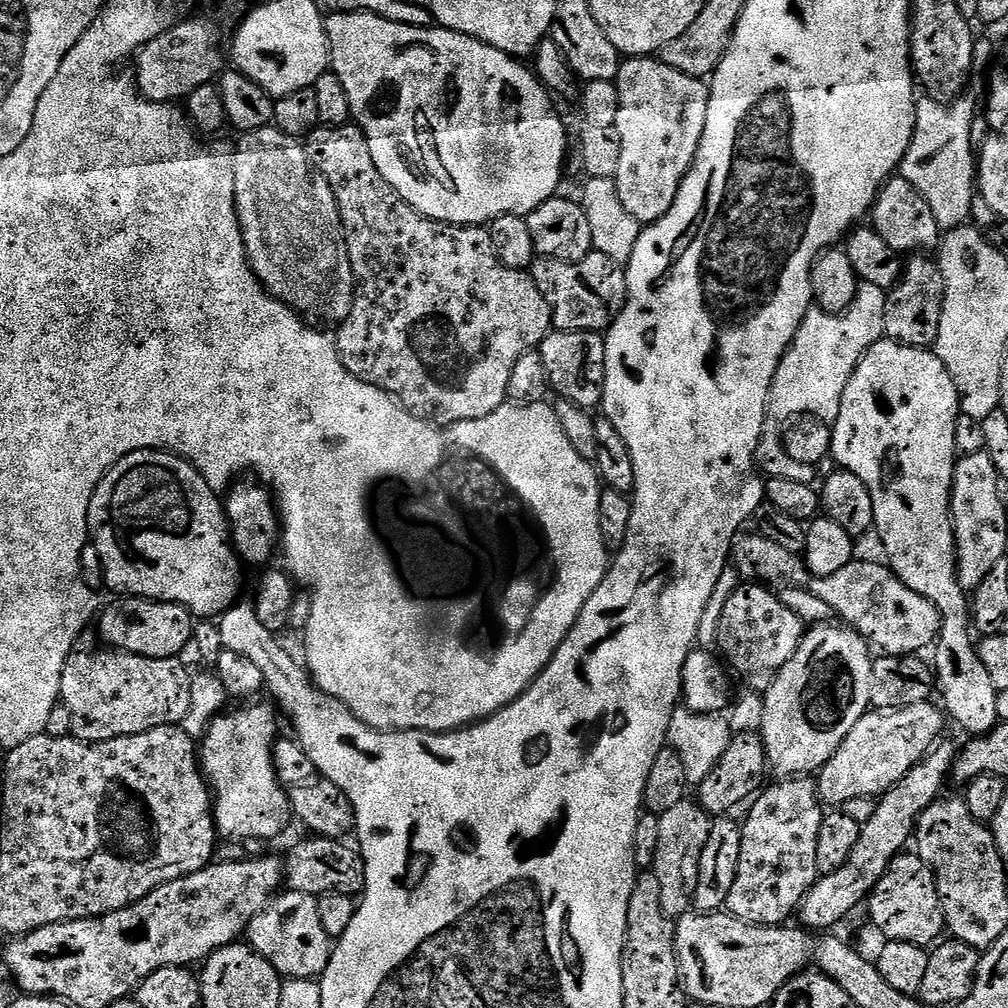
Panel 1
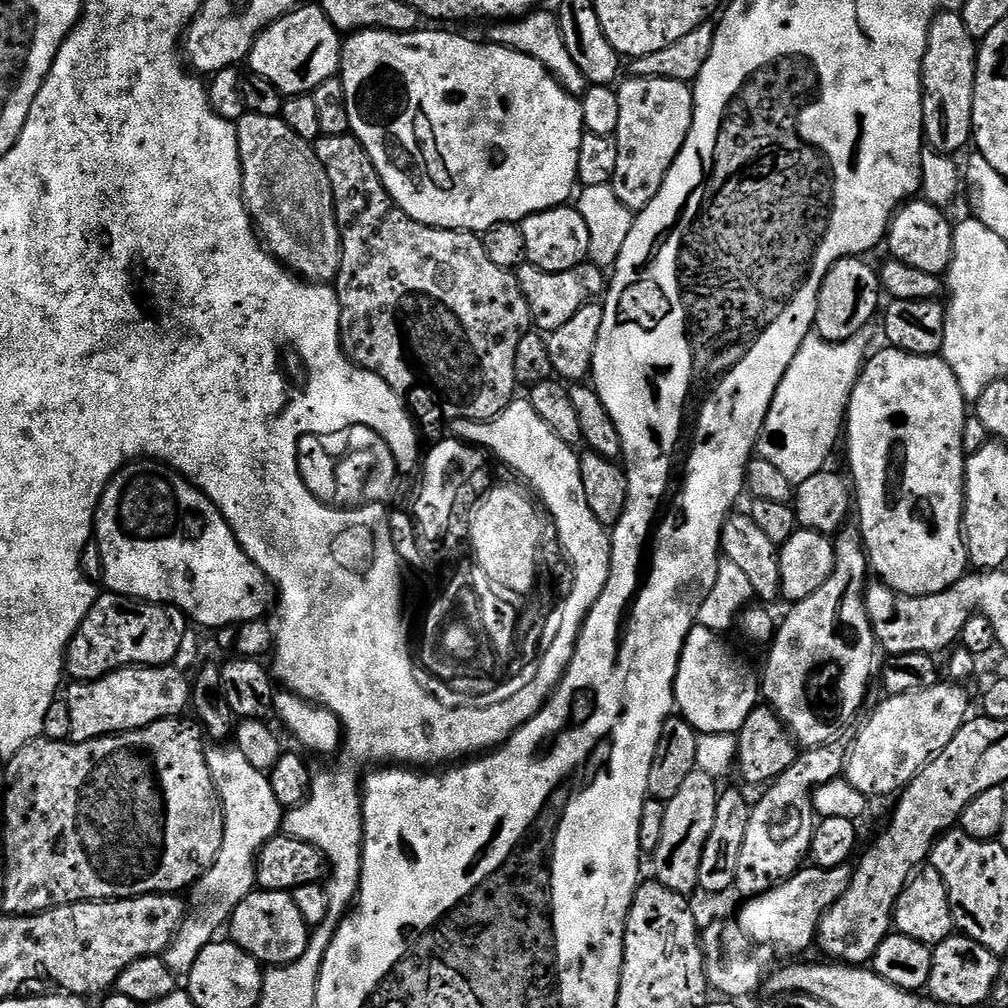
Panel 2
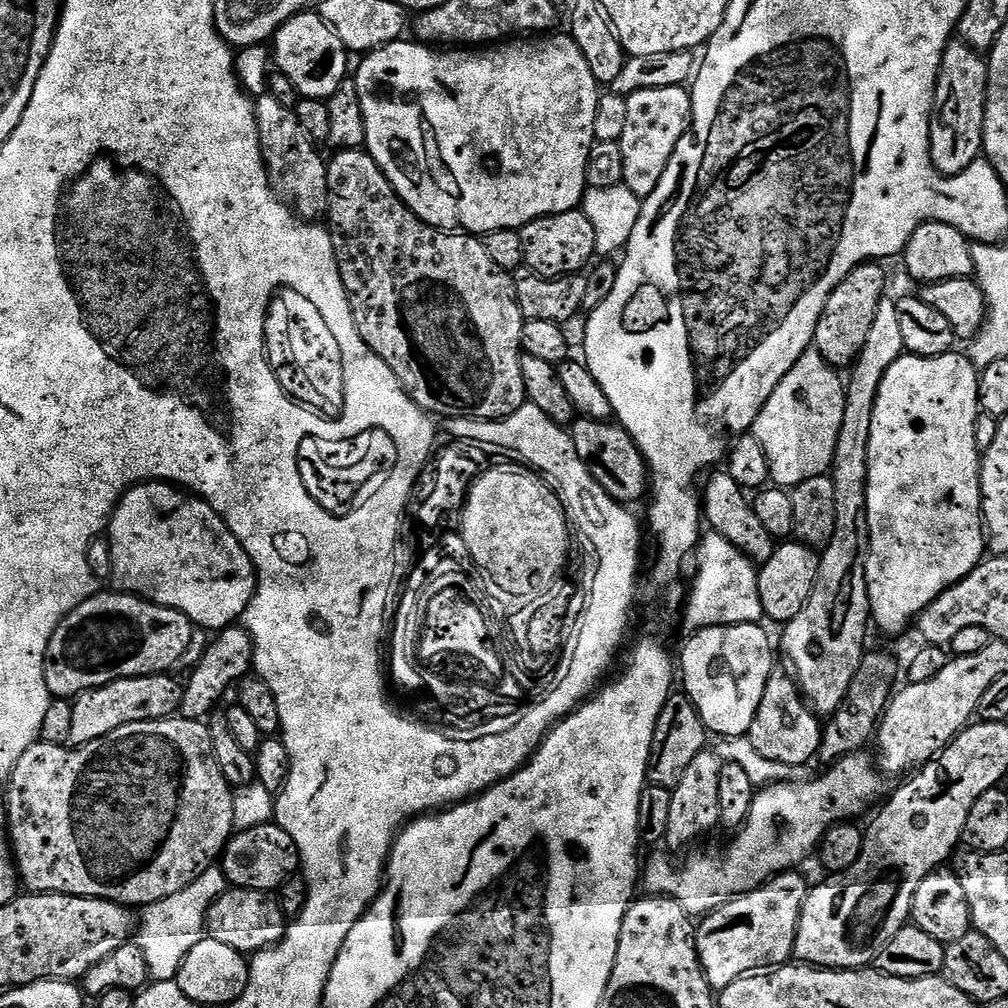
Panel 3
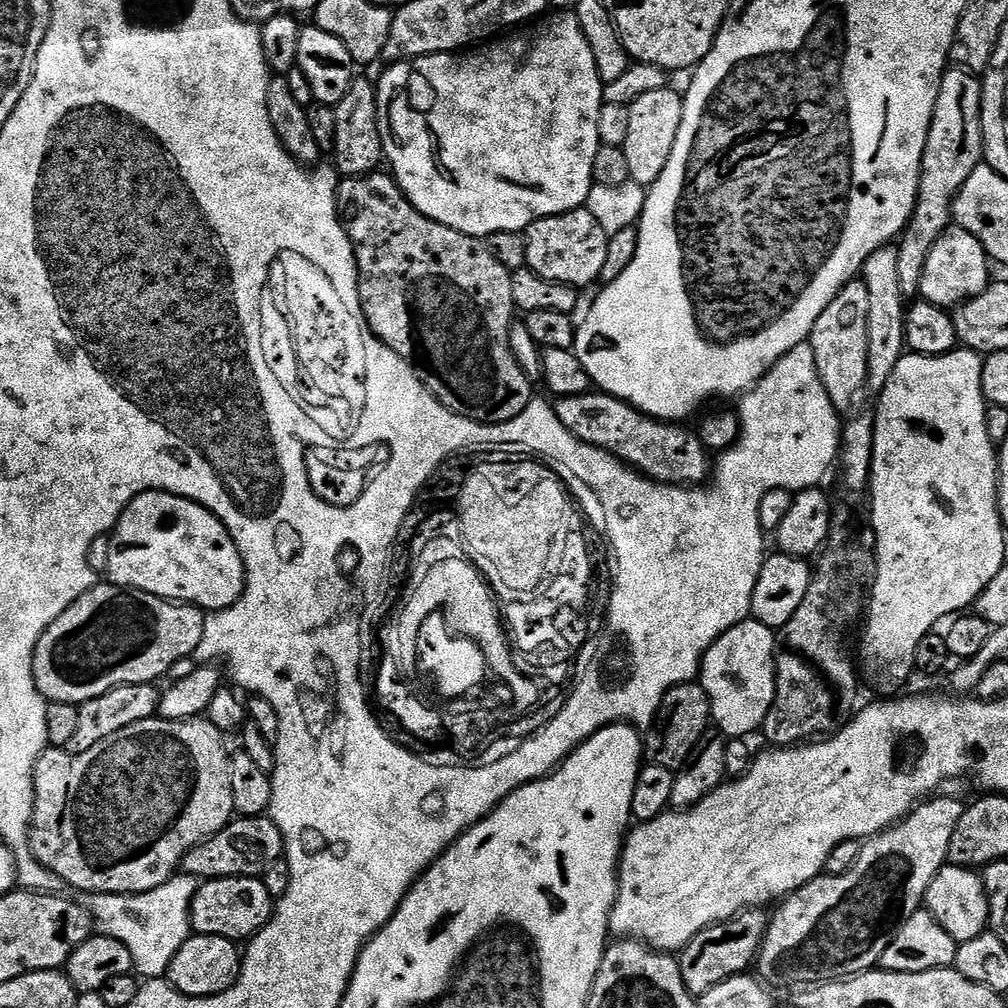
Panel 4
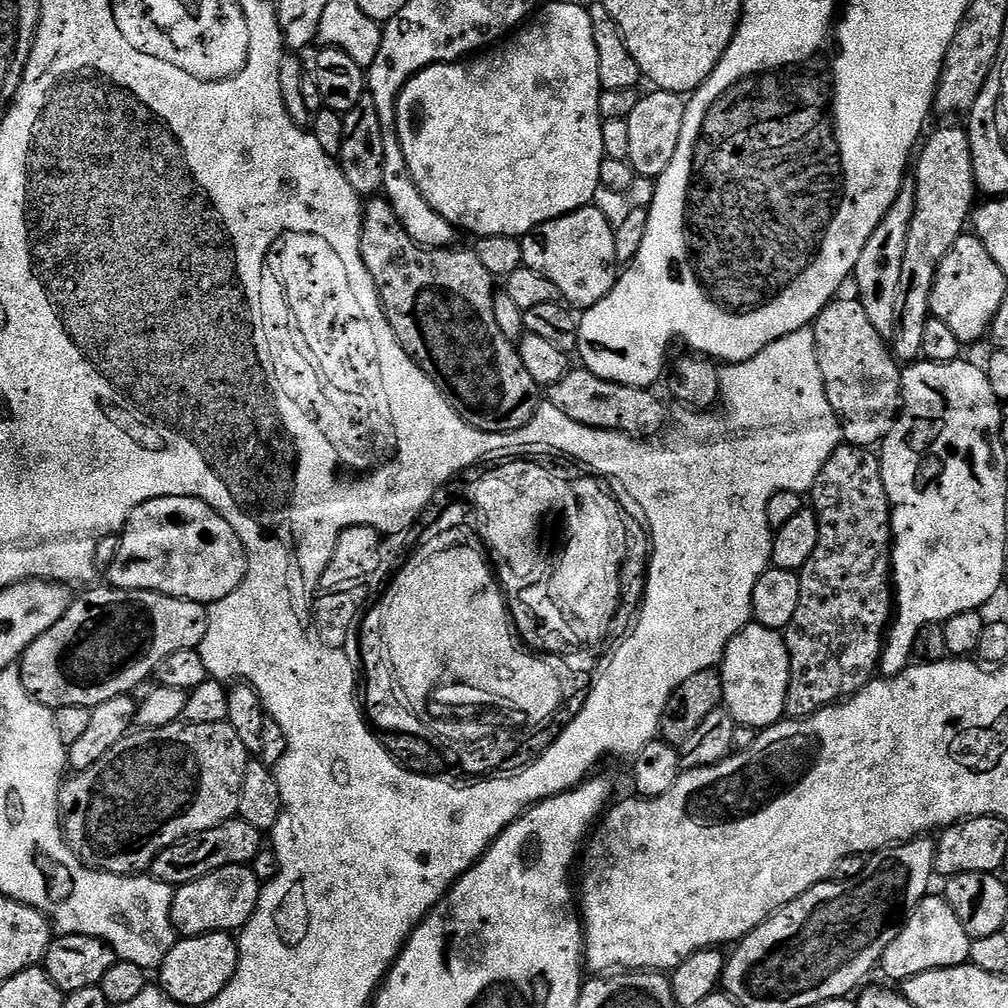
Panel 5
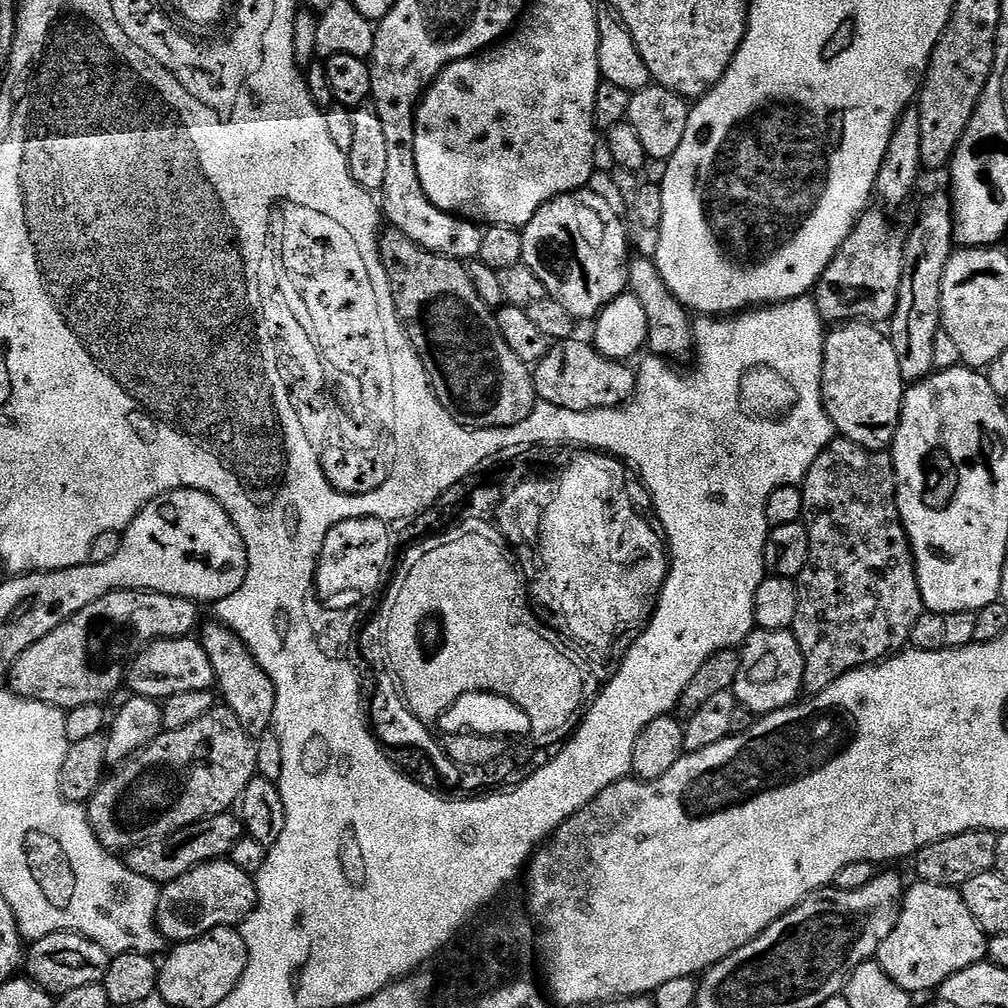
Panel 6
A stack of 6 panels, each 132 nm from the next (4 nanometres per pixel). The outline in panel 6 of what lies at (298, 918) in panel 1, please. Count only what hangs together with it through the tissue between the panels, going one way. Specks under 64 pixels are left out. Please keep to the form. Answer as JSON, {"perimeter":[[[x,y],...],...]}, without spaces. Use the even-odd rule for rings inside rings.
{"perimeter":[[[231,859],[211,860],[209,864],[198,866],[190,870],[190,874],[182,874],[182,878],[161,887],[156,925],[165,941],[193,940],[215,928],[239,925],[256,907],[256,898],[256,882],[249,873],[238,870],[238,866],[234,866]]]}

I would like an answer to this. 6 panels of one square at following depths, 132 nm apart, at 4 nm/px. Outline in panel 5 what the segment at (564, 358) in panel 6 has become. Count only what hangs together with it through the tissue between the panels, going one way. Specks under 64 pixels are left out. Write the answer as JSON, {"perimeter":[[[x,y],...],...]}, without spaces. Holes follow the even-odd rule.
{"perimeter":[[[576,366],[547,389],[546,400],[547,403],[558,406],[558,410],[562,410],[566,418],[582,422],[582,426],[611,432],[626,432],[629,436],[648,438],[665,427],[664,404],[654,393],[655,391],[647,388],[635,388],[603,380],[598,378],[598,374],[589,372],[587,368]]]}

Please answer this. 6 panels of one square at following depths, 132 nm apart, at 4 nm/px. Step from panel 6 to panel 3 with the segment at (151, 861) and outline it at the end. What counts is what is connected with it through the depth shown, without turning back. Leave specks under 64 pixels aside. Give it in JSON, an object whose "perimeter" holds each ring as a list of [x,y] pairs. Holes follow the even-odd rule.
{"perimeter":[[[269,822],[253,828],[241,828],[232,835],[222,853],[222,867],[224,877],[228,879],[231,887],[272,894],[280,889],[282,882],[286,882],[286,878],[297,875],[301,871],[300,851],[296,849],[294,838],[290,838],[290,834],[286,834],[286,830],[282,830],[275,822]]]}

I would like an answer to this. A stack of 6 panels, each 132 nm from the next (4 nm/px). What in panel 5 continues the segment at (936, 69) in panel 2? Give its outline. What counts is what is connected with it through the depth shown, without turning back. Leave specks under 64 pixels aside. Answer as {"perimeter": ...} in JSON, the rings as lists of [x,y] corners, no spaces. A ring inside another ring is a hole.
{"perimeter":[[[963,127],[960,128],[940,128],[932,137],[923,141],[922,147],[919,149],[918,155],[914,160],[914,179],[916,182],[916,205],[914,206],[914,218],[910,222],[910,238],[906,238],[906,258],[902,258],[902,279],[898,282],[898,322],[894,334],[890,338],[890,347],[897,359],[900,362],[916,362],[922,356],[922,337],[926,330],[926,322],[932,316],[932,307],[930,306],[930,296],[934,290],[934,282],[938,274],[938,266],[942,262],[942,258],[946,258],[946,254],[950,254],[950,250],[954,246],[954,242],[958,242],[958,238],[965,235],[966,228],[964,223],[969,223],[970,217],[974,212],[974,205],[977,203],[978,189],[976,186],[976,179],[974,178],[974,162],[970,154],[970,138],[967,131]]]}

